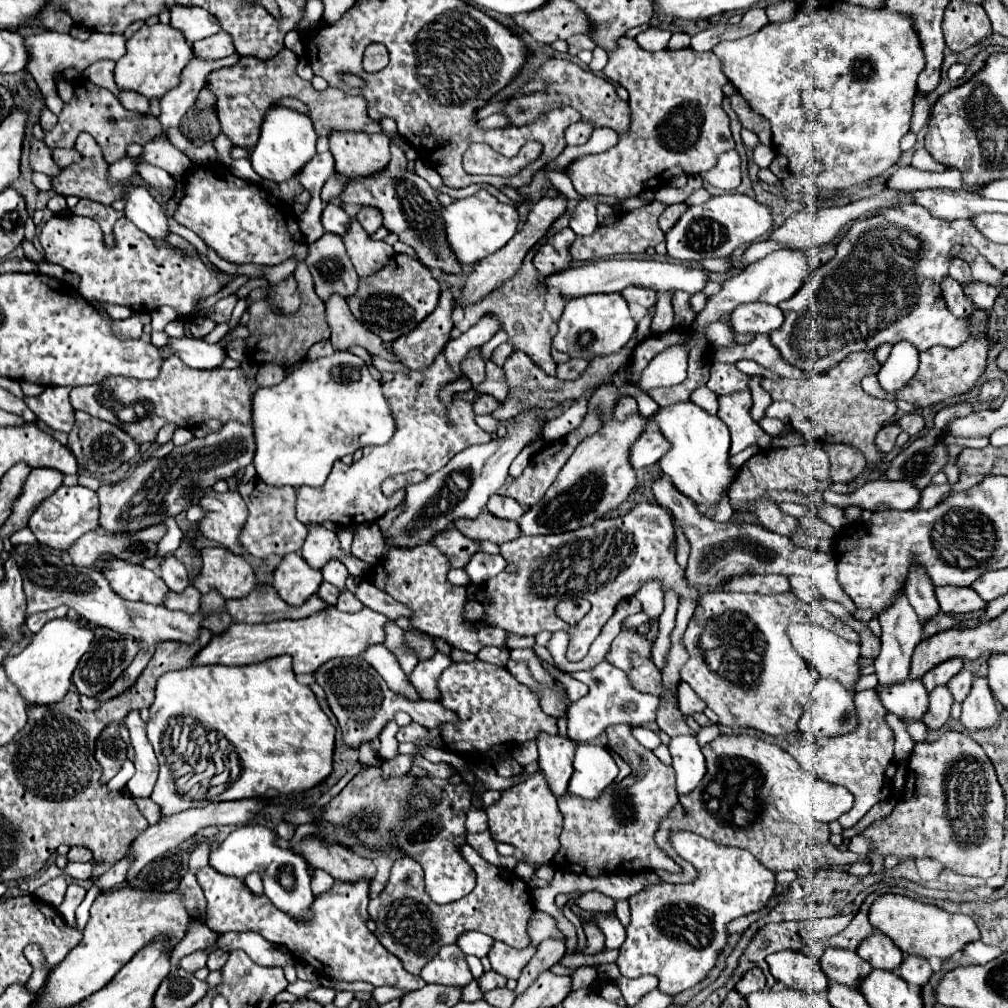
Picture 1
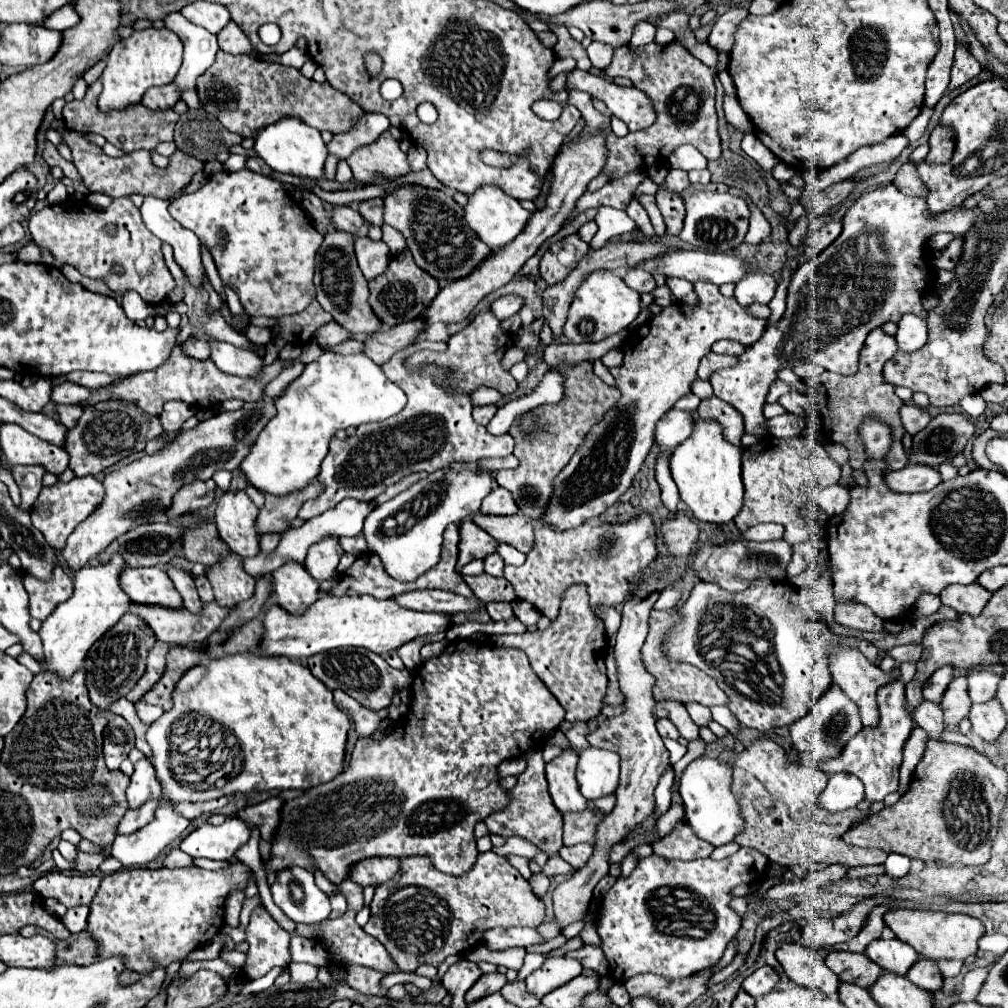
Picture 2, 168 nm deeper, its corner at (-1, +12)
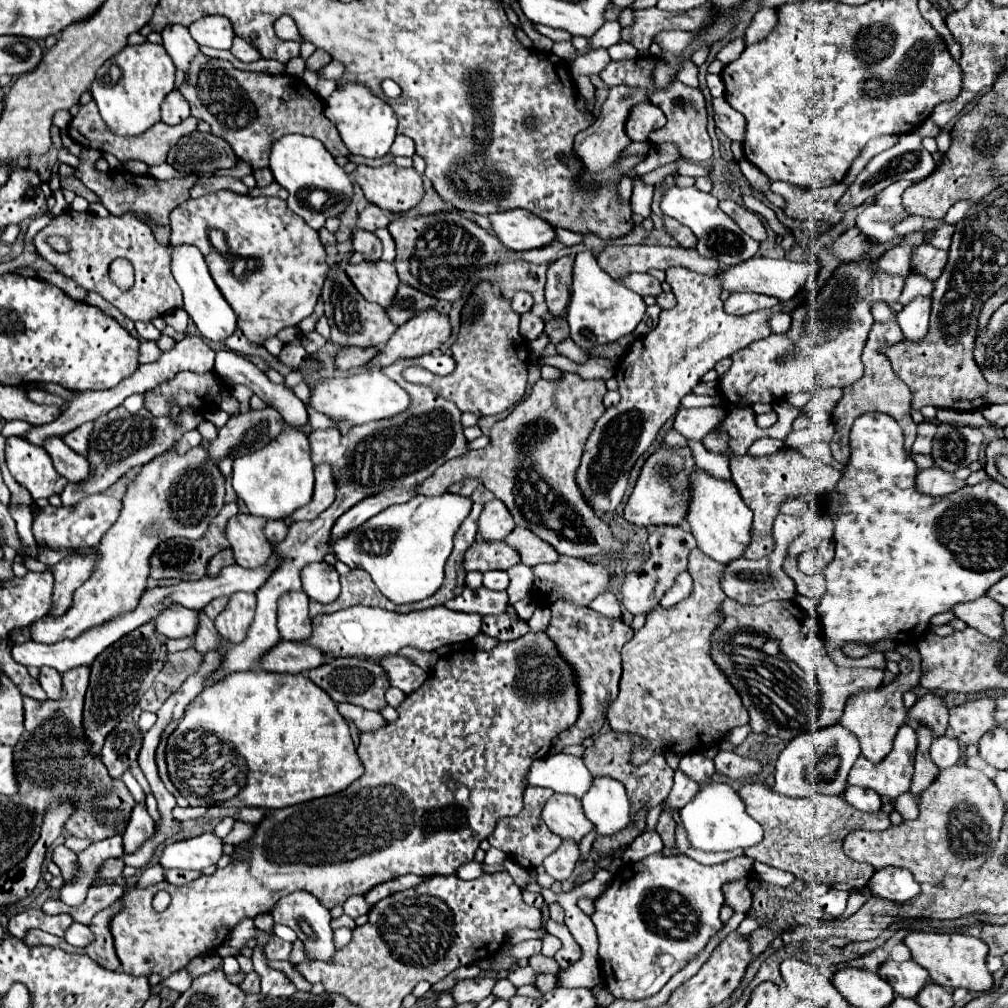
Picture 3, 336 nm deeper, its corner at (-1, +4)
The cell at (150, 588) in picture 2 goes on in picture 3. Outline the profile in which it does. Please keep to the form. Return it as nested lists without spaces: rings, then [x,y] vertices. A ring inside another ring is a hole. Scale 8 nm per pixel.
[[[167,607],[159,619],[153,619],[155,629],[165,637],[189,637],[195,633],[197,625],[197,611],[185,607]]]

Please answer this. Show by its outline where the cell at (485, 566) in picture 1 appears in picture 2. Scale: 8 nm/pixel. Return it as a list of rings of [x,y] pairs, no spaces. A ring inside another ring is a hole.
[[[497,553],[489,555],[485,559],[485,573],[493,575],[493,577],[503,577],[503,567],[505,567],[505,563],[503,563],[503,559]]]

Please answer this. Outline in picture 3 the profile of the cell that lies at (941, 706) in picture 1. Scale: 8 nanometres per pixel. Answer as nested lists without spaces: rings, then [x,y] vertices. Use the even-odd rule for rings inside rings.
[[[979,697],[973,701],[965,701],[961,705],[955,705],[949,711],[951,733],[965,745],[977,743],[985,731],[997,725],[993,719],[993,709],[995,709],[995,703],[989,697]]]

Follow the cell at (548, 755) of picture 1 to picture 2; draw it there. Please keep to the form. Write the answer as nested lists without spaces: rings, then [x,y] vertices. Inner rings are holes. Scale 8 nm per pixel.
[[[565,749],[557,759],[547,763],[549,793],[559,813],[585,811],[589,807],[589,801],[583,799],[583,795],[579,793],[575,767],[577,767],[577,755],[571,755],[569,749]]]

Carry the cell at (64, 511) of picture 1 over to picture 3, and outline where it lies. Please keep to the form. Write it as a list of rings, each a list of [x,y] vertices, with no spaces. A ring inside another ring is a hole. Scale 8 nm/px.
[[[107,493],[89,495],[87,499],[81,499],[77,507],[53,507],[47,505],[37,511],[33,519],[33,537],[37,545],[61,551],[61,549],[79,549],[79,547],[95,547],[99,545],[101,537],[111,529],[111,525],[117,521],[121,513],[121,501],[115,497],[109,497]]]

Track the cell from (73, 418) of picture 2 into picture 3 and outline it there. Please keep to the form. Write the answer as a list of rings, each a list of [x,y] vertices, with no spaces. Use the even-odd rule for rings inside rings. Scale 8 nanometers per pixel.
[[[83,423],[83,427],[77,427],[75,431],[71,431],[71,435],[63,435],[63,441],[77,453],[85,455],[87,453],[87,439],[89,433],[93,429],[93,423]]]

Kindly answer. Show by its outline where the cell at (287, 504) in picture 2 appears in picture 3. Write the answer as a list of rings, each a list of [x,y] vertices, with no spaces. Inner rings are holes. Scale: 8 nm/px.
[[[315,465],[315,491],[309,505],[293,511],[289,521],[313,521],[319,513],[323,513],[335,499],[335,479],[329,465]]]

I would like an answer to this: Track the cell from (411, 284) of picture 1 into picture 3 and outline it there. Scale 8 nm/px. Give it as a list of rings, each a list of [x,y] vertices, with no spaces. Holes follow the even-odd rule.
[[[407,283],[399,285],[399,291],[395,293],[395,299],[391,301],[391,307],[385,309],[387,317],[395,323],[395,325],[403,325],[405,321],[409,321],[413,315],[431,309],[437,305],[435,297],[429,297],[417,289],[413,289]]]

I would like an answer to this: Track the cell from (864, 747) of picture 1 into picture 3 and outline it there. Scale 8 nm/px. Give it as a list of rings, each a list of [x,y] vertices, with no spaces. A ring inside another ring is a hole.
[[[909,725],[899,727],[899,731],[897,731],[897,735],[895,735],[895,741],[893,741],[891,753],[889,753],[885,759],[881,759],[879,763],[871,763],[869,759],[863,759],[863,755],[859,755],[859,759],[855,761],[855,765],[853,765],[851,771],[849,771],[847,783],[849,783],[849,785],[863,787],[863,789],[873,789],[873,791],[879,793],[881,797],[887,797],[887,799],[893,801],[895,797],[899,797],[901,793],[909,791],[909,787],[911,787],[915,747],[917,747],[917,735],[915,735],[915,731],[913,731]]]

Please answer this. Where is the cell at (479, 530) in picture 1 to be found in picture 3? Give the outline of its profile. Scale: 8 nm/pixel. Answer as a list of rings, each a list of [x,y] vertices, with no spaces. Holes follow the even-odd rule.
[[[515,527],[511,535],[507,535],[505,543],[515,547],[515,551],[519,551],[521,555],[521,563],[529,567],[539,563],[555,563],[559,559],[559,553],[549,543],[545,543],[525,527]]]

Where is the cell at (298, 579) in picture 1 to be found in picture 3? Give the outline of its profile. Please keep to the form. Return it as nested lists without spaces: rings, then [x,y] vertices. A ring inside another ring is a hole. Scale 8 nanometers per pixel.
[[[289,591],[279,599],[279,633],[285,641],[303,641],[311,635],[309,599],[303,591]]]

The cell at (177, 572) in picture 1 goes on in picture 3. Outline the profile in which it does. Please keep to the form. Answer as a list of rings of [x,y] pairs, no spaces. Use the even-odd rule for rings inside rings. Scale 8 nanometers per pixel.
[[[197,611],[199,615],[199,623],[197,623],[197,631],[195,631],[195,649],[199,653],[205,653],[209,649],[217,649],[219,647],[219,633],[213,625],[213,621],[205,615],[205,611]]]

